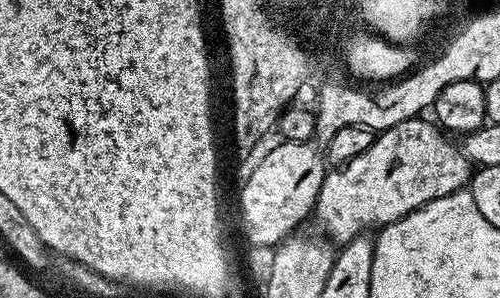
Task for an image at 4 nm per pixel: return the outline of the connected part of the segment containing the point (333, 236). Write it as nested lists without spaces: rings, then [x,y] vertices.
[[[412,117],[403,123],[399,123],[395,127],[380,130],[380,132],[374,136],[371,147],[367,147],[367,151],[363,151],[363,155],[359,155],[355,159],[345,162],[345,164],[340,167],[330,168],[328,172],[326,172],[325,178],[323,179],[323,187],[317,196],[315,218],[317,217],[319,224],[325,225],[325,230],[323,230],[323,233],[330,242],[336,243],[338,246],[346,245],[351,239],[362,236],[362,234],[366,231],[380,230],[382,225],[389,225],[392,221],[398,221],[401,217],[406,217],[411,211],[415,211],[419,207],[423,207],[427,203],[431,203],[443,195],[451,195],[455,191],[466,188],[466,186],[470,184],[471,162],[469,158],[465,156],[464,152],[459,151],[458,146],[456,149],[456,147],[453,146],[447,138],[445,138],[448,136],[446,136],[446,134],[442,132],[442,130],[438,128],[432,120],[429,120],[430,122],[425,120],[426,119],[422,119],[421,117]]]

